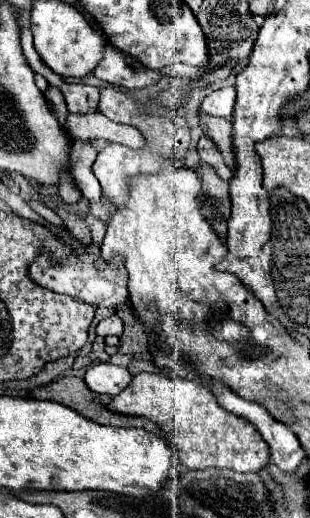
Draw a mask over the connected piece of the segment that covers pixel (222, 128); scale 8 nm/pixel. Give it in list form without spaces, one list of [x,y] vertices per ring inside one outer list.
[[[200,115],[200,127],[204,131],[204,135],[208,135],[218,149],[224,155],[224,161],[230,169],[234,169],[234,157],[232,157],[232,143],[230,143],[230,127],[232,121],[230,119],[220,119],[220,117],[208,117],[208,115]]]

